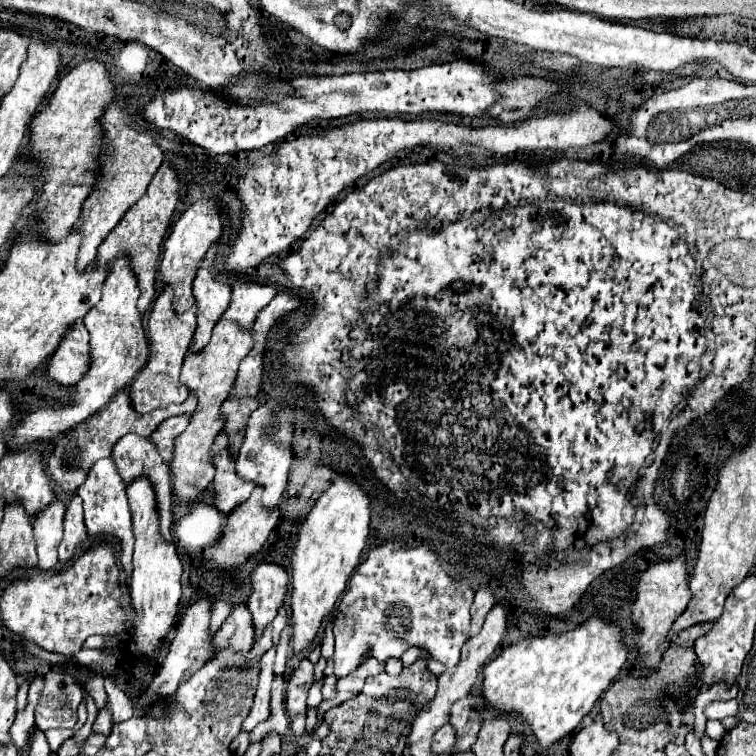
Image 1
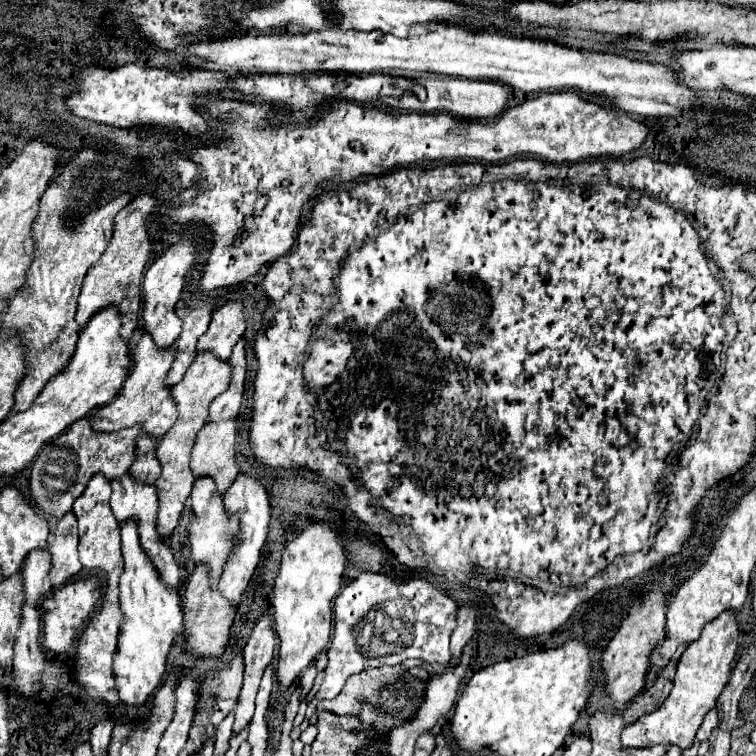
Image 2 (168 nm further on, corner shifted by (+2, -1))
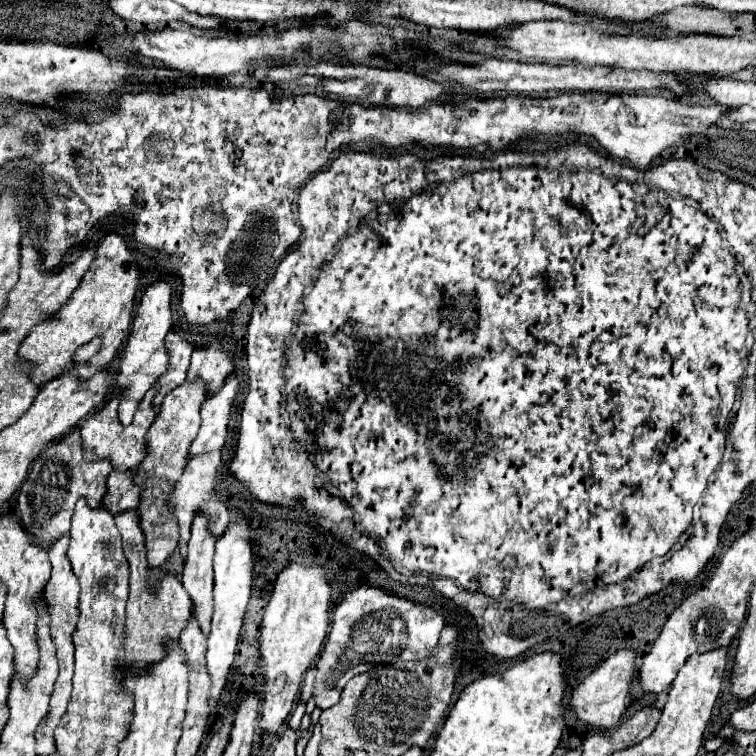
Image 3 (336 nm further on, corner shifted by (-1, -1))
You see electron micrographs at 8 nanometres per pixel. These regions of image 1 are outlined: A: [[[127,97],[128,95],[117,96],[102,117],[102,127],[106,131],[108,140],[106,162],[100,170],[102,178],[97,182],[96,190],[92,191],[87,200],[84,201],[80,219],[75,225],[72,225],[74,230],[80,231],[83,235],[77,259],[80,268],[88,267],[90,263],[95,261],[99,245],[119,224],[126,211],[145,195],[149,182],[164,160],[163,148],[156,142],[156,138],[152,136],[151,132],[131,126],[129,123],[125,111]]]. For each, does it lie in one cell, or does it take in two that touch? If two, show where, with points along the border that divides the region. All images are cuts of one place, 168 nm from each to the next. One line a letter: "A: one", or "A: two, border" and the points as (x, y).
A: one

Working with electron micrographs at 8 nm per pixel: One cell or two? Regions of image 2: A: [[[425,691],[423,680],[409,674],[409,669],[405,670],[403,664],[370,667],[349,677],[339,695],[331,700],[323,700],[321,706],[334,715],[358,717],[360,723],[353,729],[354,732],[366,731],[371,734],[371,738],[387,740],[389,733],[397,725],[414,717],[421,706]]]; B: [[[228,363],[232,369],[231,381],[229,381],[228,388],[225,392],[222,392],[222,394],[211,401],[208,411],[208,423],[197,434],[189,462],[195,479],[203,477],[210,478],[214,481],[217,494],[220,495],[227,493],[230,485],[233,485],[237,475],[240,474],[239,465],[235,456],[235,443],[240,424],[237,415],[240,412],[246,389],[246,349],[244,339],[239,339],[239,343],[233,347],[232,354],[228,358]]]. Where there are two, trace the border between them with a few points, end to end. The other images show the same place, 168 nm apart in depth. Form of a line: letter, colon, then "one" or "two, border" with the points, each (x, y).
A: one
B: two, border (236, 418), (220, 419), (216, 422), (208, 423)

